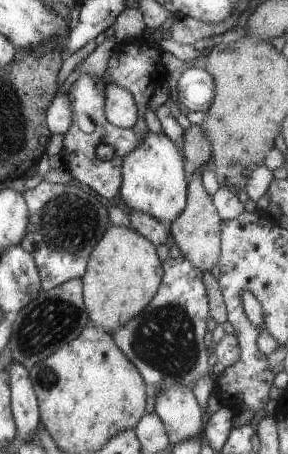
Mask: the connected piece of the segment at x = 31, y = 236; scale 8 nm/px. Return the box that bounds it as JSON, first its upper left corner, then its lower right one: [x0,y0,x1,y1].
[18,180,111,290]

